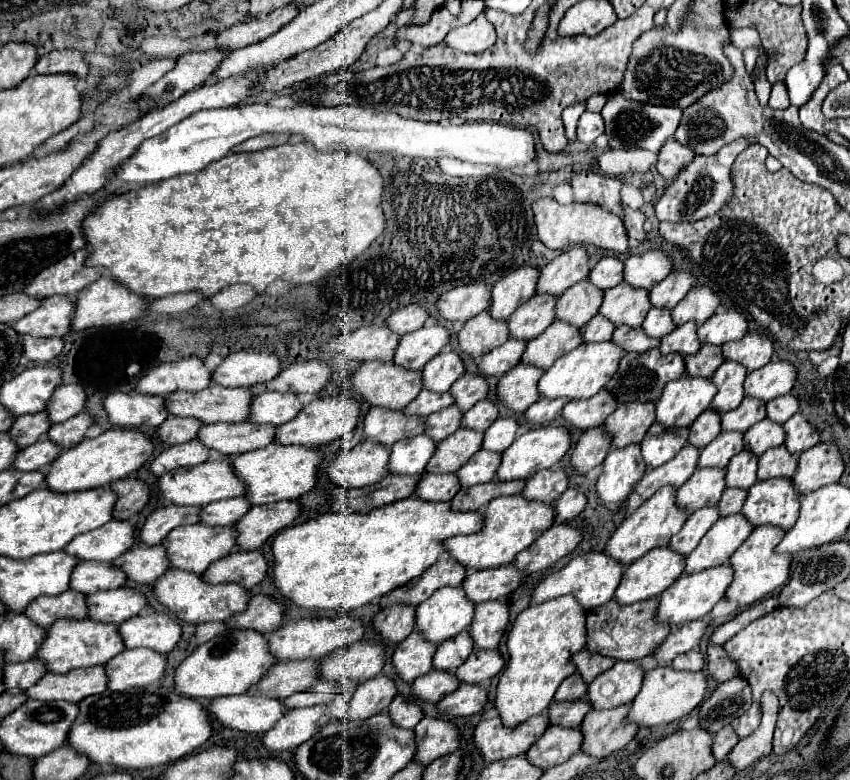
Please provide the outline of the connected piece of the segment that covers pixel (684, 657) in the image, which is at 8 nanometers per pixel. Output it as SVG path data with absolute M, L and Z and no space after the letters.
M698 650L678 654L672 660L672 666L678 670L702 670L704 668L704 654L700 654Z

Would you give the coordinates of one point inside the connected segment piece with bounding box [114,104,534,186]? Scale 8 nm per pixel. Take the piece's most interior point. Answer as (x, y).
(208, 135)

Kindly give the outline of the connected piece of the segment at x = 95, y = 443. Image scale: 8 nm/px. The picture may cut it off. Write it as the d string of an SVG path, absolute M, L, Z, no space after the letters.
M112 428L100 434L98 438L86 438L78 446L64 450L52 464L46 484L56 492L74 492L74 490L90 490L112 484L136 472L150 456L154 454L152 440L138 430L128 428Z

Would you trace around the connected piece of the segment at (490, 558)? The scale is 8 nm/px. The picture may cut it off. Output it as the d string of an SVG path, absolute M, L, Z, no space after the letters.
M522 494L494 498L484 512L484 530L478 534L454 536L446 540L446 550L458 562L462 562L468 570L486 570L494 566L504 566L514 562L516 554L526 550L540 534L544 534L554 524L554 508L552 504L544 504L538 500L526 500Z

